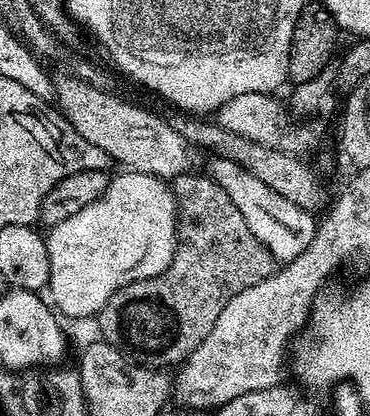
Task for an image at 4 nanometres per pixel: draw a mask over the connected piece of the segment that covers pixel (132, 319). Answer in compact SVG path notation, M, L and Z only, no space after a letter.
M195 171L182 173L170 182L177 210L177 244L169 267L164 273L155 273L140 281L128 280L97 315L99 329L103 332L100 333L102 340L116 345L131 360L139 365L147 365L150 369L166 370L171 367L167 365L182 366L201 339L213 331L213 323L217 323L221 311L225 311L225 303L229 303L233 295L241 295L245 287L253 287L269 279L269 275L273 275L277 268L274 255L259 242L253 231L249 231L249 223L245 223L245 215L233 207L233 199L221 191L210 175L198 177L197 174Z

